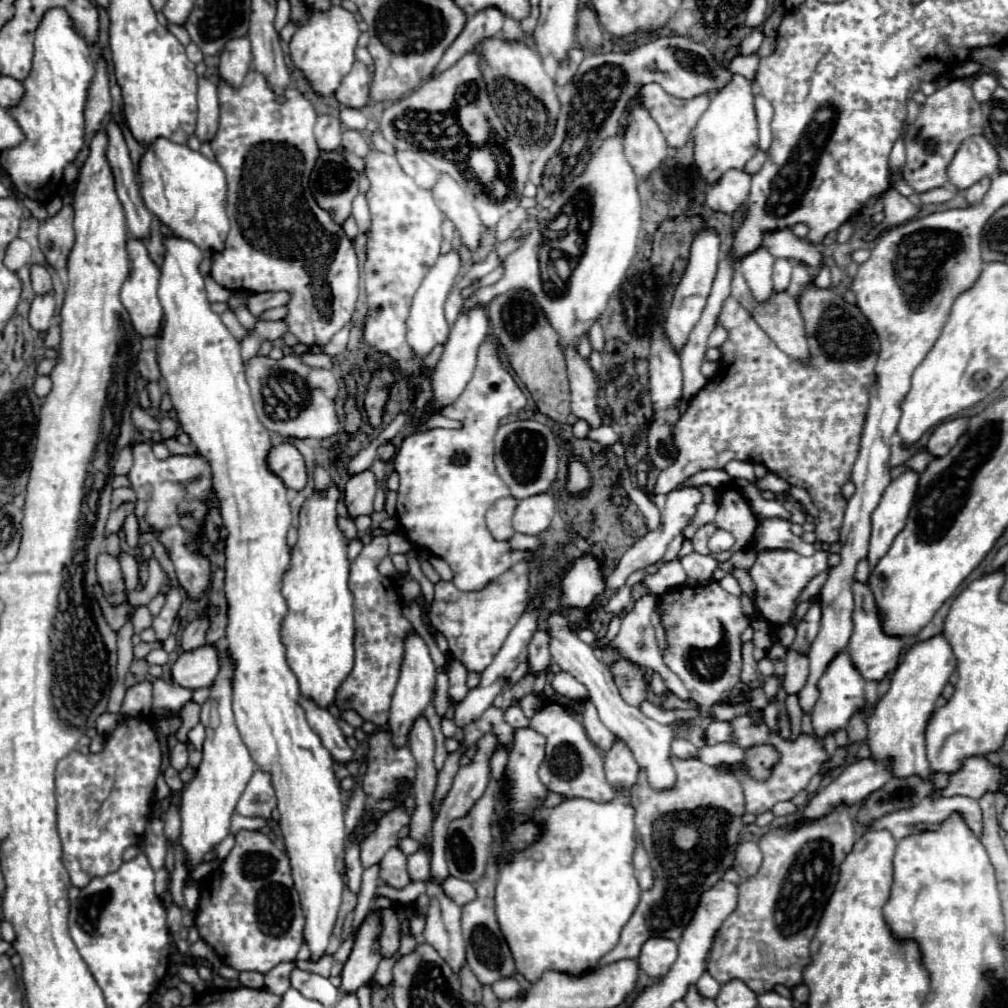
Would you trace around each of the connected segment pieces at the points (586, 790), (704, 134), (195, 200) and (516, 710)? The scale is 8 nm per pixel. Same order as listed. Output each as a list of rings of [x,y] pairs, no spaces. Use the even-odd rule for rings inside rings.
[[[546,703],[532,719],[530,727],[546,737],[546,759],[540,767],[540,781],[556,793],[562,793],[566,797],[584,797],[596,803],[606,803],[614,799],[616,791],[610,787],[610,783],[604,777],[602,767],[602,755],[590,743],[586,737],[586,731],[582,723],[572,715],[570,709],[566,709],[560,703]]]
[[[734,75],[722,91],[714,93],[708,109],[694,129],[694,163],[702,181],[714,185],[730,169],[744,169],[758,149],[758,121],[754,111],[754,87],[742,75]]]
[[[160,137],[142,157],[138,181],[142,185],[142,199],[146,207],[178,237],[190,239],[202,249],[204,261],[200,271],[202,275],[208,275],[212,255],[224,249],[224,241],[230,231],[226,215],[226,177],[222,167],[216,161],[206,159],[202,153],[192,151],[188,145],[178,145]]]
[[[514,701],[506,711],[504,711],[504,719],[508,725],[512,727],[528,727],[528,719],[524,717],[522,709],[520,709],[520,701]]]

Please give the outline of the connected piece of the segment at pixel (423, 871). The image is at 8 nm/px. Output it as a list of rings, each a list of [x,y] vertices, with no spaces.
[[[418,849],[408,857],[408,875],[410,881],[426,881],[430,877],[430,859],[424,849]]]

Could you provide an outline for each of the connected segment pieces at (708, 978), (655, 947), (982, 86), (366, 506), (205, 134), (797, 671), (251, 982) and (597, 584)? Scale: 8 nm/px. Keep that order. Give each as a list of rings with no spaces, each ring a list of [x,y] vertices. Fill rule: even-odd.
[[[704,973],[704,975],[702,975],[702,979],[698,979],[696,987],[698,987],[698,991],[700,991],[704,997],[714,999],[714,997],[718,995],[720,983],[718,983],[718,981],[716,981],[716,979],[714,979],[710,973]]]
[[[652,937],[644,943],[642,953],[640,953],[640,969],[652,977],[652,979],[660,979],[662,975],[666,975],[672,967],[672,963],[676,961],[678,955],[678,945],[670,939],[662,939],[662,937]]]
[[[978,73],[974,79],[972,79],[972,93],[974,93],[974,99],[978,103],[984,103],[992,97],[994,89],[998,87],[998,81],[994,75],[990,73]]]
[[[364,471],[348,479],[344,487],[344,505],[348,509],[350,519],[356,519],[360,515],[372,515],[374,493],[376,493],[376,477],[372,471]]]
[[[202,77],[198,81],[198,123],[196,137],[200,143],[212,141],[218,131],[218,91],[212,81]]]
[[[788,651],[784,663],[786,663],[786,671],[784,671],[782,685],[788,695],[796,695],[808,679],[808,657],[796,651]]]
[[[244,971],[238,975],[238,981],[242,987],[250,987],[250,989],[262,989],[264,987],[264,975],[256,973],[256,971]]]
[[[580,557],[560,579],[562,603],[570,607],[588,607],[604,591],[604,577],[594,557]]]

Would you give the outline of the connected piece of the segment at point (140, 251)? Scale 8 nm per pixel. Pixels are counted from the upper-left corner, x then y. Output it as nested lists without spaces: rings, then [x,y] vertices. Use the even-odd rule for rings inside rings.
[[[130,239],[126,247],[128,247],[128,255],[130,255],[130,275],[128,275],[126,283],[122,285],[120,299],[130,315],[130,323],[134,327],[134,331],[138,331],[138,335],[142,335],[142,337],[156,337],[160,331],[160,323],[162,323],[162,305],[158,301],[160,269],[148,257],[144,241]]]

